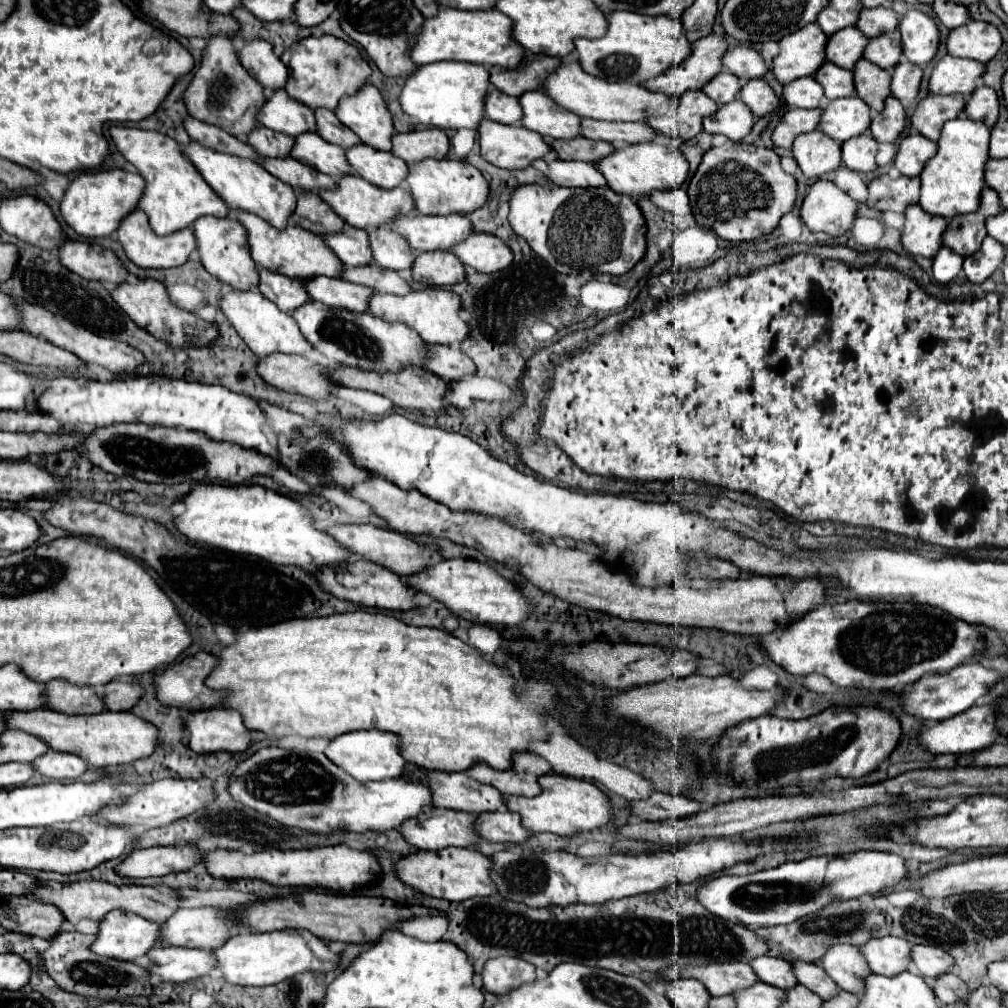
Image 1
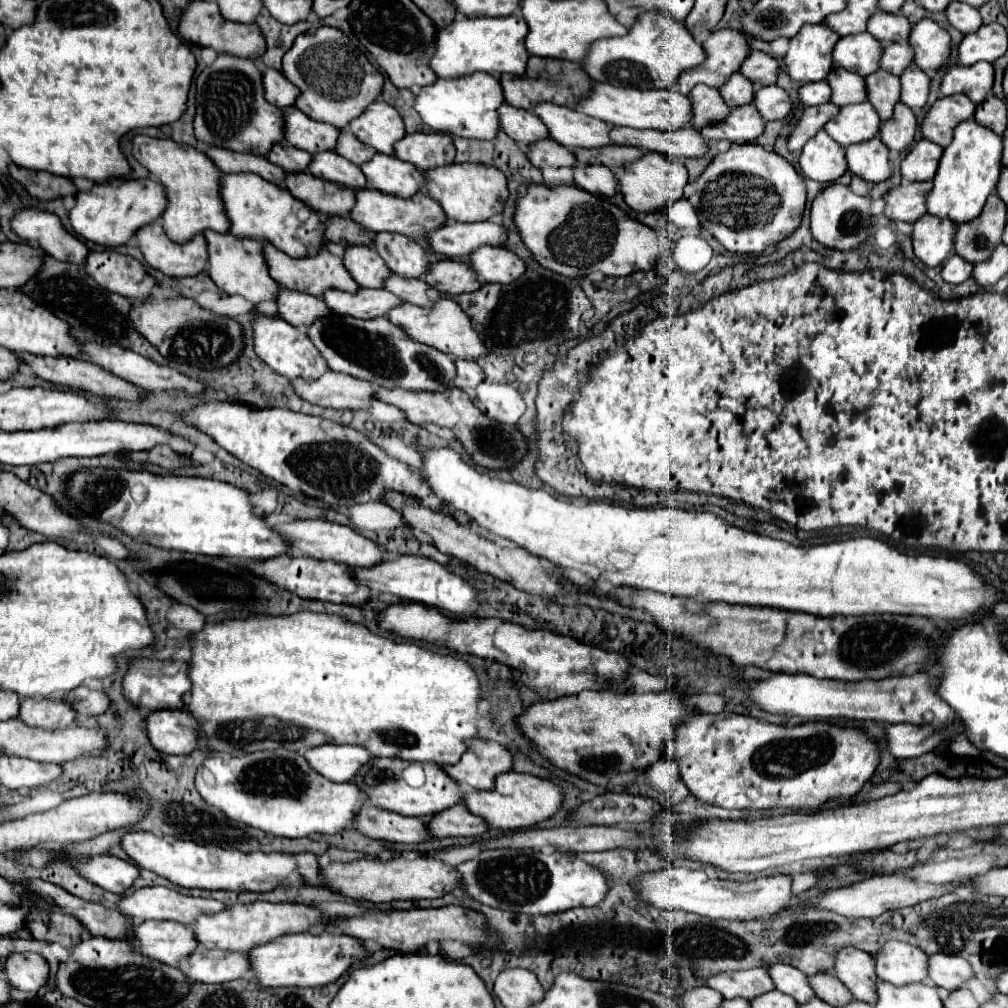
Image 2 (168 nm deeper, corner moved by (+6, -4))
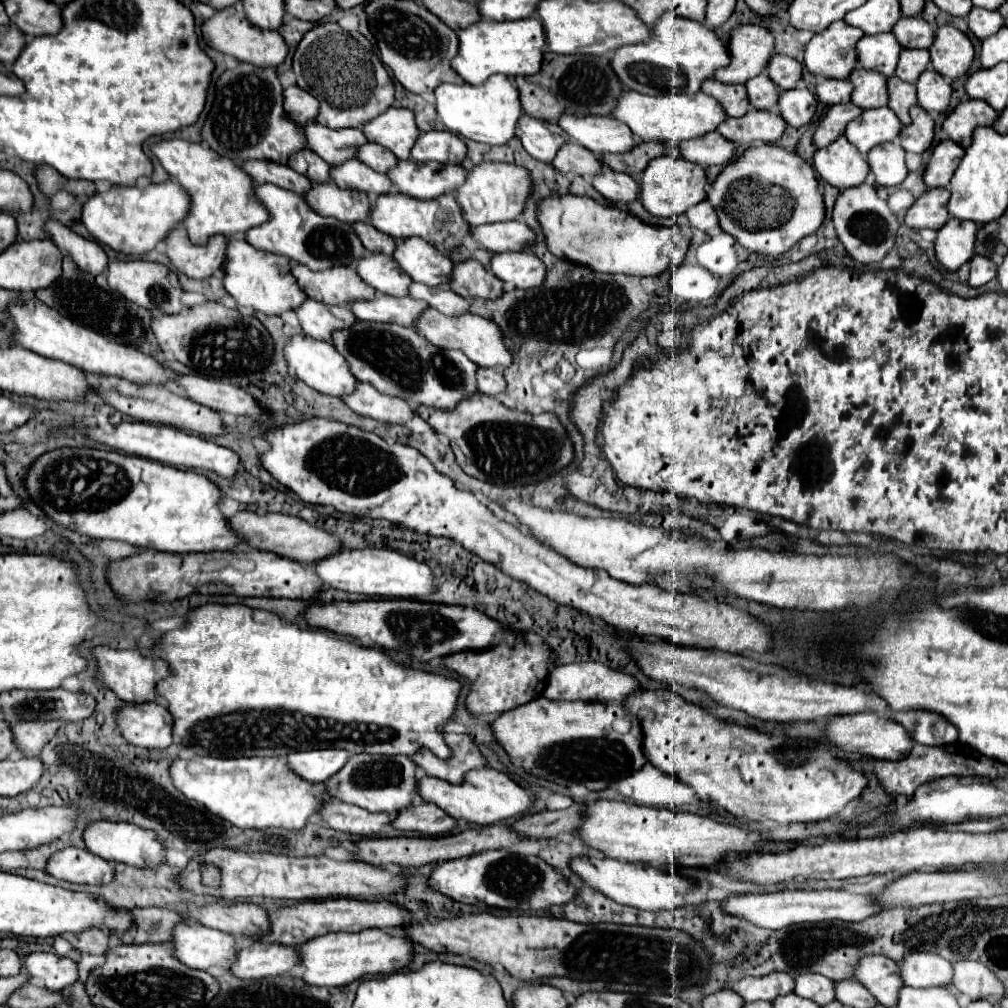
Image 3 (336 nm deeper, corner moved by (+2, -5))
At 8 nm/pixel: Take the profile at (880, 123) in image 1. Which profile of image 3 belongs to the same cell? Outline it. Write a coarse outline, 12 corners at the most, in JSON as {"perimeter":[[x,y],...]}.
{"perimeter":[[921,106],[901,128],[905,152],[923,154],[933,142],[935,124]]}

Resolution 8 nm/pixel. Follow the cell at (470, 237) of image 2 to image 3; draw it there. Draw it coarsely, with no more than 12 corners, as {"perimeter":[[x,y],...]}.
{"perimeter":[[521,220],[481,224],[469,236],[489,252],[525,252],[535,232]]}

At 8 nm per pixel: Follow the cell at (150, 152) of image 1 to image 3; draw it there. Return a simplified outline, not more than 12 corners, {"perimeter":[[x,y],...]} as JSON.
{"perimeter":[[205,144],[151,152],[191,196],[191,242],[269,218],[253,182]]}

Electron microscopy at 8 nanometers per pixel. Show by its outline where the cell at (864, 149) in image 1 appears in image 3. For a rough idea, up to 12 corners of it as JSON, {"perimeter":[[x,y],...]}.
{"perimeter":[[897,140],[869,150],[867,164],[877,184],[905,180],[905,150]]}

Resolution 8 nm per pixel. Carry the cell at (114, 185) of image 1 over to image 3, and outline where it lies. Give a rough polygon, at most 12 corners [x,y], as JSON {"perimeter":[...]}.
{"perimeter":[[177,182],[113,186],[81,222],[123,254],[153,250],[187,214]]}

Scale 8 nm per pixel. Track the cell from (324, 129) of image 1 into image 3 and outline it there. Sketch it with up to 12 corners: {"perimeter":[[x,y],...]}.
{"perimeter":[[371,142],[357,148],[357,160],[383,174],[395,154]]}

